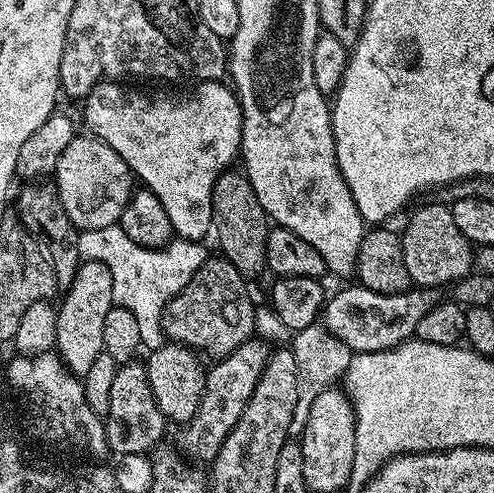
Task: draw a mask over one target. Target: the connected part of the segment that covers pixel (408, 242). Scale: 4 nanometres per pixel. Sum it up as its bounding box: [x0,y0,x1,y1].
[401,201,475,288]

